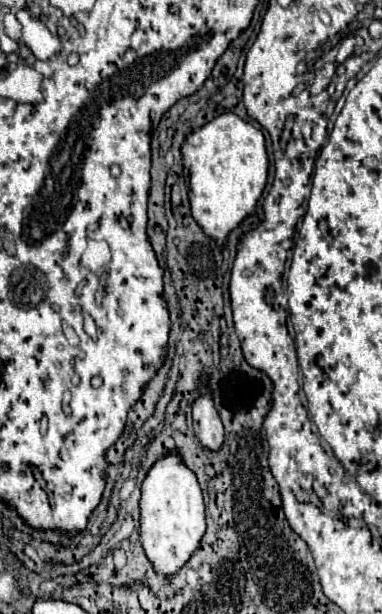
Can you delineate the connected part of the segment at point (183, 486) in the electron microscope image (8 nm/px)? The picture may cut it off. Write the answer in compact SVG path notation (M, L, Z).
M177 455L159 459L141 489L141 545L159 577L171 581L179 569L199 549L205 535L205 505L199 483L191 469L187 469Z

